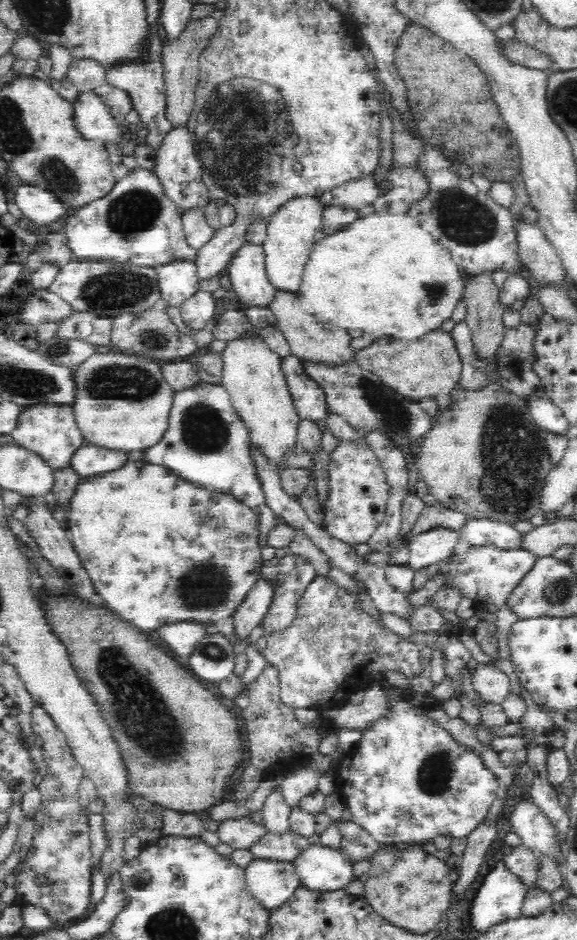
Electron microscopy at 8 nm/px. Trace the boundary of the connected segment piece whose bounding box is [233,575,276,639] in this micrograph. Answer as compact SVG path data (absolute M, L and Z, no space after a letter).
M259 576L254 583L253 589L250 590L250 594L246 596L246 600L242 602L242 606L238 608L233 616L237 638L247 638L250 632L263 622L264 617L270 610L270 606L272 606L272 602L274 602L275 588L273 578Z

